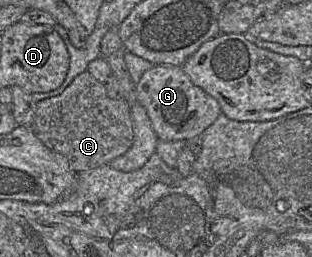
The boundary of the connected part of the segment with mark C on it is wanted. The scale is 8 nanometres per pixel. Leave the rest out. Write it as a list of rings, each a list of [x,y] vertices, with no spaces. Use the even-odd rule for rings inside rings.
[[[87,71],[76,76],[60,95],[36,102],[32,130],[46,147],[65,156],[76,173],[109,164],[134,141],[127,101],[109,98],[105,84]]]

